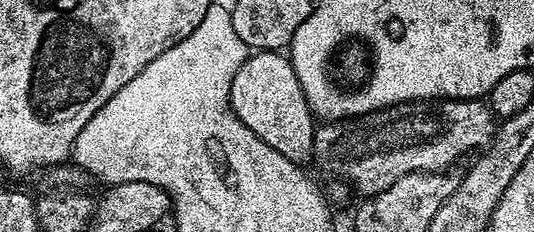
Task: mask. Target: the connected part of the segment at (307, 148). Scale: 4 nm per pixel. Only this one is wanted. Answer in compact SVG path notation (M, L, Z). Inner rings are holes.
M260 51L248 56L242 63L230 83L230 105L235 116L252 129L257 137L261 137L267 145L276 149L283 157L293 161L299 166L306 166L307 159L314 156L314 131L316 129L315 118L311 114L308 102L305 101L304 90L297 80L296 71L291 65L291 60L282 52Z

